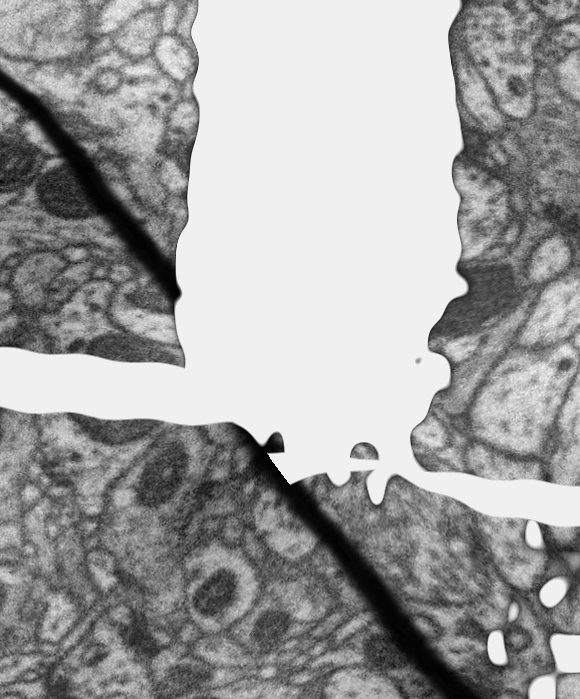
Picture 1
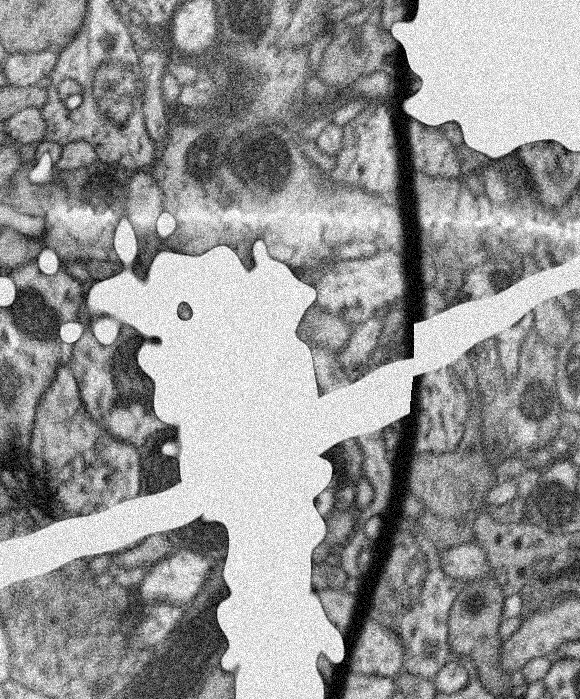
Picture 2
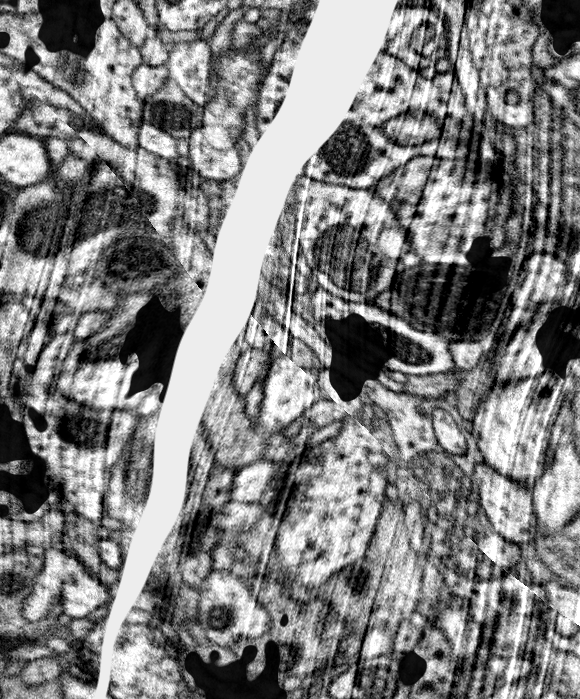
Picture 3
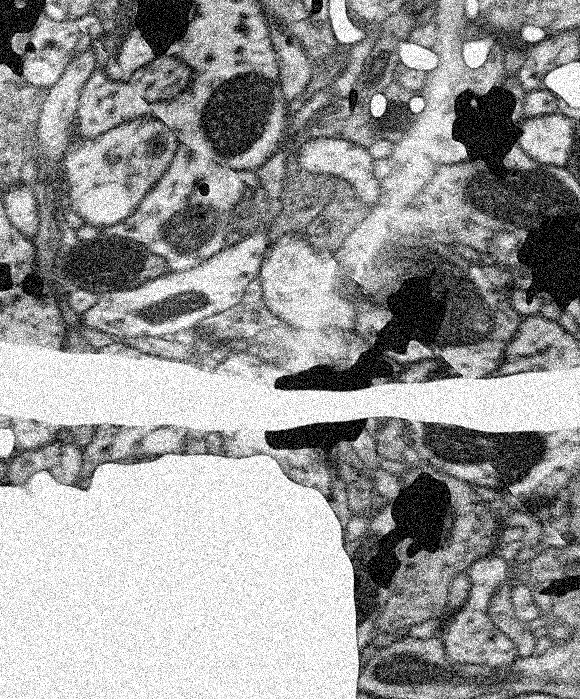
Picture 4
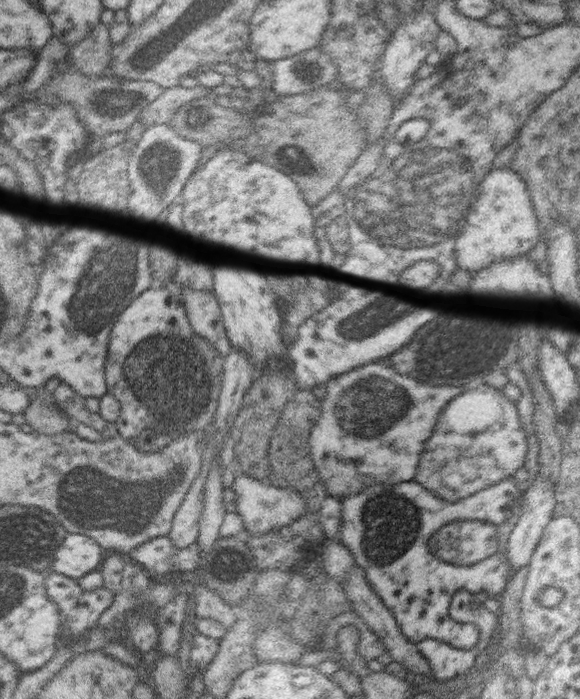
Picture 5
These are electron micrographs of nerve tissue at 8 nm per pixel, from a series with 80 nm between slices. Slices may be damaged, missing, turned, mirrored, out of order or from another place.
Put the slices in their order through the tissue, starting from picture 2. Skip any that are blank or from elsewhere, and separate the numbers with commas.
2, 3, 1, 5, 4

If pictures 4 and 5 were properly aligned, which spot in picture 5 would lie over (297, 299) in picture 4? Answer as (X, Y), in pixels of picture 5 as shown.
(249, 308)

